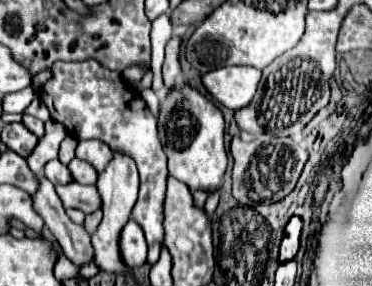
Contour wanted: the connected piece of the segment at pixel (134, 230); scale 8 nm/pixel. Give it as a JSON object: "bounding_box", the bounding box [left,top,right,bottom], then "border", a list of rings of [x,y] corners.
{"bounding_box":[118,219,148,267],"border":[[[130,219],[126,227],[122,229],[122,237],[118,245],[120,245],[122,261],[126,263],[126,267],[140,267],[146,263],[146,251],[148,251],[146,239],[140,225],[134,223],[134,219]]]}

